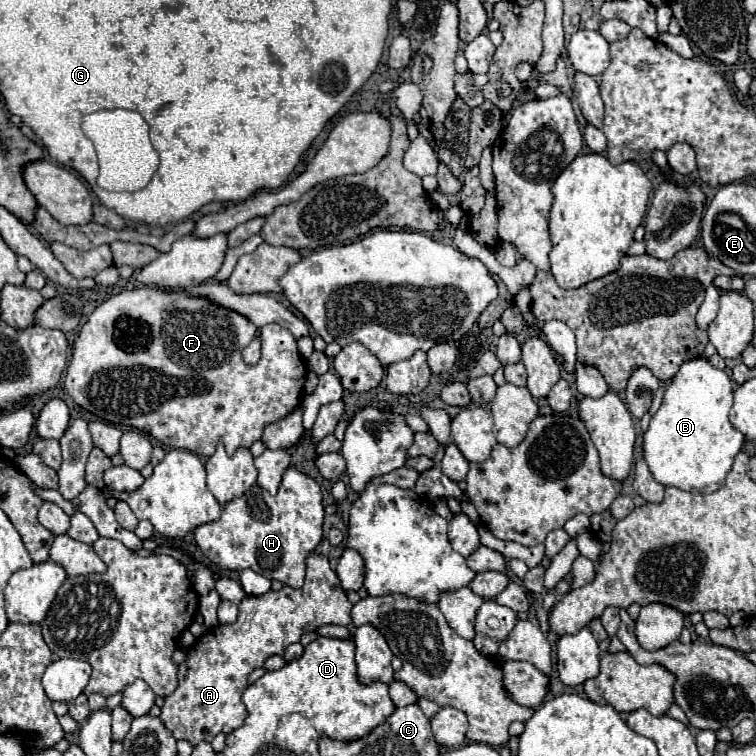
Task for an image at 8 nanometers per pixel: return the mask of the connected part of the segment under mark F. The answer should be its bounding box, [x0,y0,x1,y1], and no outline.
[65,287,307,457]

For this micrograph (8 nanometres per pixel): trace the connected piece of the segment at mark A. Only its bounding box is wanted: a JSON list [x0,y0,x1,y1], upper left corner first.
[159,555,353,747]

